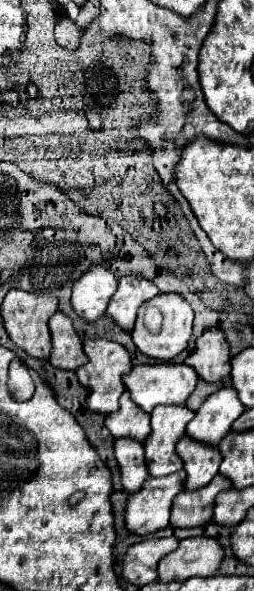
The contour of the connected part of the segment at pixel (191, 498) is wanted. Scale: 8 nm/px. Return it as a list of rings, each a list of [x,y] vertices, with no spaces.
[[[215,475],[209,485],[197,491],[183,491],[175,497],[175,505],[171,507],[171,525],[173,527],[197,527],[209,523],[213,519],[213,503],[215,497],[229,489],[231,481],[223,475]]]

